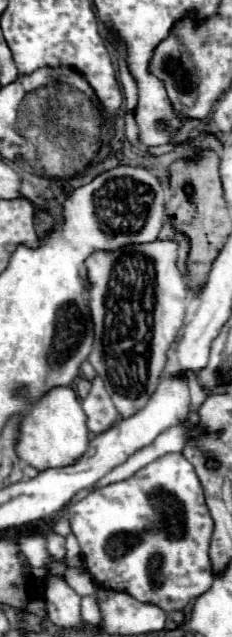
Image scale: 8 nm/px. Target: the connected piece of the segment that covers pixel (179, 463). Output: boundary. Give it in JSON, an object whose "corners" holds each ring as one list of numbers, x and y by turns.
{"corners":[[165,454,131,478,103,486,69,506,71,530,79,540,85,570,99,582,117,590,127,590,141,602,153,602,165,612,183,610,213,582,209,544,215,522,209,514,203,486,193,464,183,454]]}

